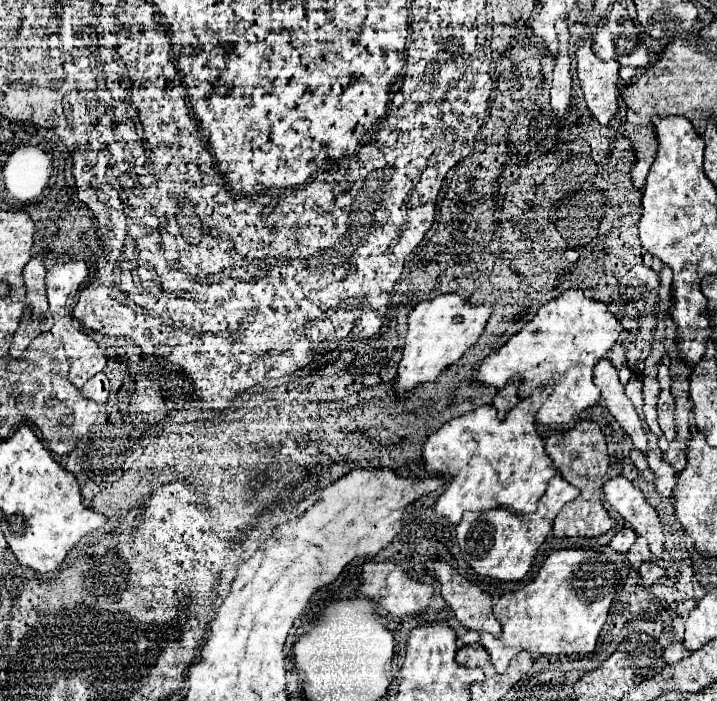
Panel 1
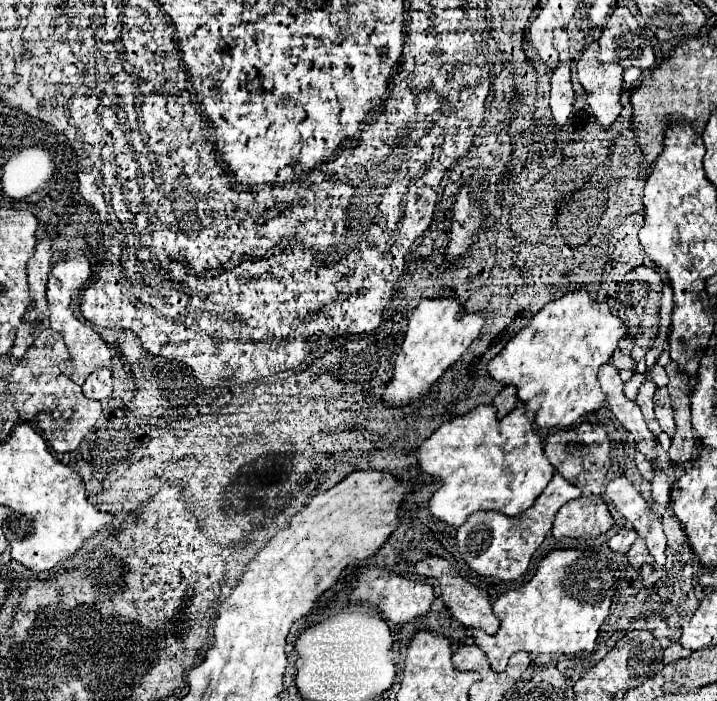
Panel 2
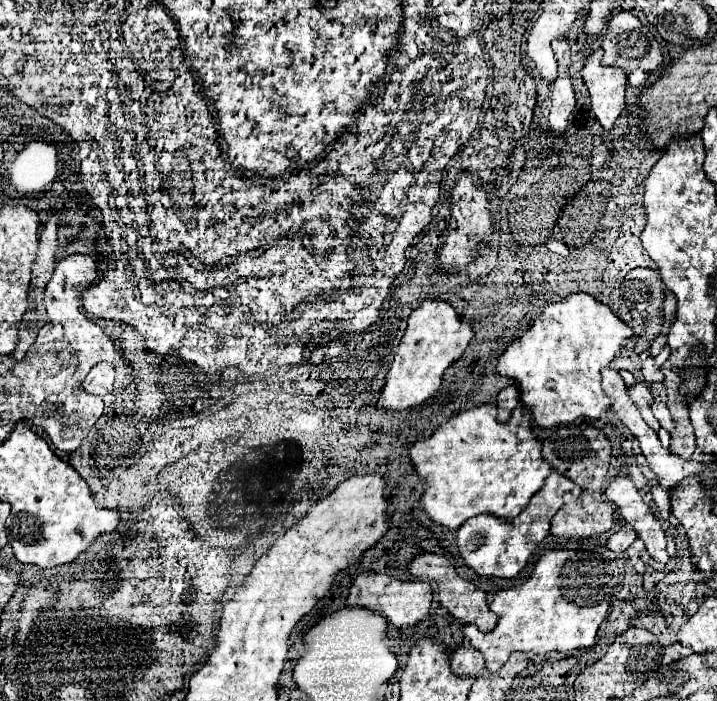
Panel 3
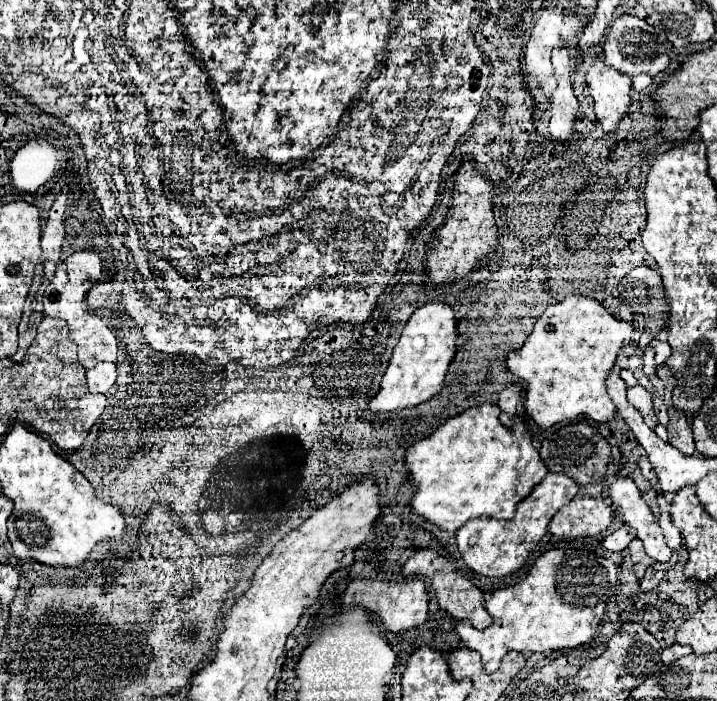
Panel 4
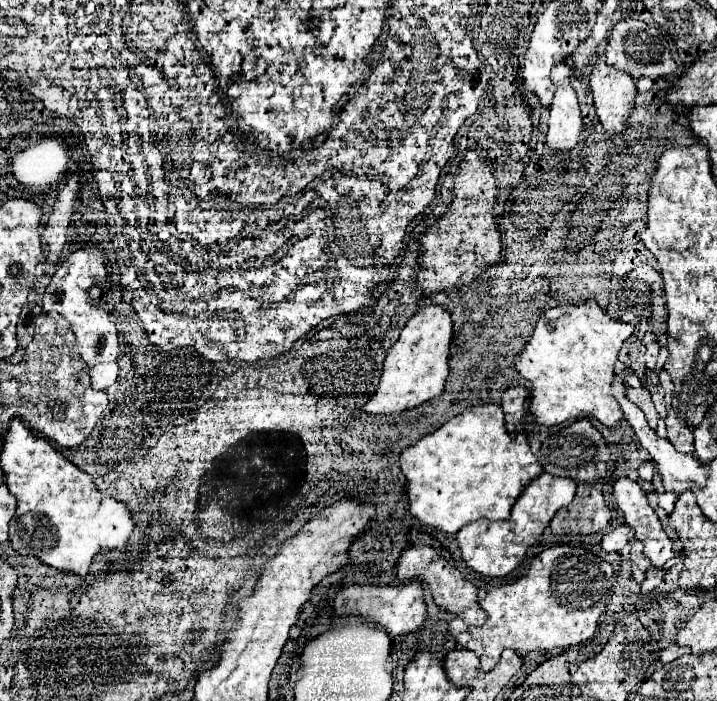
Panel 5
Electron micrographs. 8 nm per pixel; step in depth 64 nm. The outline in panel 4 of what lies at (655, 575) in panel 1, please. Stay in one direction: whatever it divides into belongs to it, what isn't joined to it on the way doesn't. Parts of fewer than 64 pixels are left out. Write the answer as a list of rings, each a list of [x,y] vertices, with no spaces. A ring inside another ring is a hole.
[[[648,568],[646,574],[644,574],[644,580],[640,580],[640,586],[642,586],[642,592],[650,592],[652,588],[658,586],[658,582],[662,580],[662,572],[656,572],[654,568]]]

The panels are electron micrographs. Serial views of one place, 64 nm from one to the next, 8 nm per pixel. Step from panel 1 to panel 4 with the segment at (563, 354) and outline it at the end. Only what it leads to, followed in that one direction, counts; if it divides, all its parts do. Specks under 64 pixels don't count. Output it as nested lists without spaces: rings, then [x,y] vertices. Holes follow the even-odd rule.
[[[570,294],[546,306],[524,344],[506,358],[506,368],[528,384],[524,408],[532,420],[542,428],[574,422],[582,414],[594,422],[612,420],[616,406],[606,392],[604,380],[624,338],[630,338],[632,332],[632,324],[618,320],[598,300],[588,296]]]

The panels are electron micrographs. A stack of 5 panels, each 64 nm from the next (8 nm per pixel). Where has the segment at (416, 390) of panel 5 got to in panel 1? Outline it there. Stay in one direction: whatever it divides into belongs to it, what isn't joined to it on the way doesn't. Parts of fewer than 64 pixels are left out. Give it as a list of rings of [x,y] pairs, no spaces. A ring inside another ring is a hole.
[[[442,294],[434,300],[420,302],[408,316],[408,336],[402,352],[402,362],[398,366],[396,392],[406,392],[416,388],[418,384],[432,382],[440,376],[444,368],[456,364],[462,358],[462,354],[476,344],[490,314],[490,304],[476,306],[460,298],[458,294]]]

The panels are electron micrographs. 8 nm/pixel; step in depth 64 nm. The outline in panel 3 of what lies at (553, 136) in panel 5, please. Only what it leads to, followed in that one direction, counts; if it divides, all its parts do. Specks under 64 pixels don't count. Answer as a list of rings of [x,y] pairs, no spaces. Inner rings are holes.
[[[558,66],[558,78],[552,84],[552,110],[550,110],[550,126],[556,134],[562,134],[568,126],[568,116],[574,112],[576,98],[572,90],[569,66]]]

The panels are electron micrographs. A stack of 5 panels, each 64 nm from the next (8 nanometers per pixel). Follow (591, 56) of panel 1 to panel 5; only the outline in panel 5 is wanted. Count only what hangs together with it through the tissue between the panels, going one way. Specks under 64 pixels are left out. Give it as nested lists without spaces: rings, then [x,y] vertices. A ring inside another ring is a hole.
[[[598,60],[588,80],[600,124],[608,134],[622,132],[622,128],[626,128],[624,122],[634,108],[636,98],[634,78],[628,76],[626,72],[608,66],[604,60]]]

